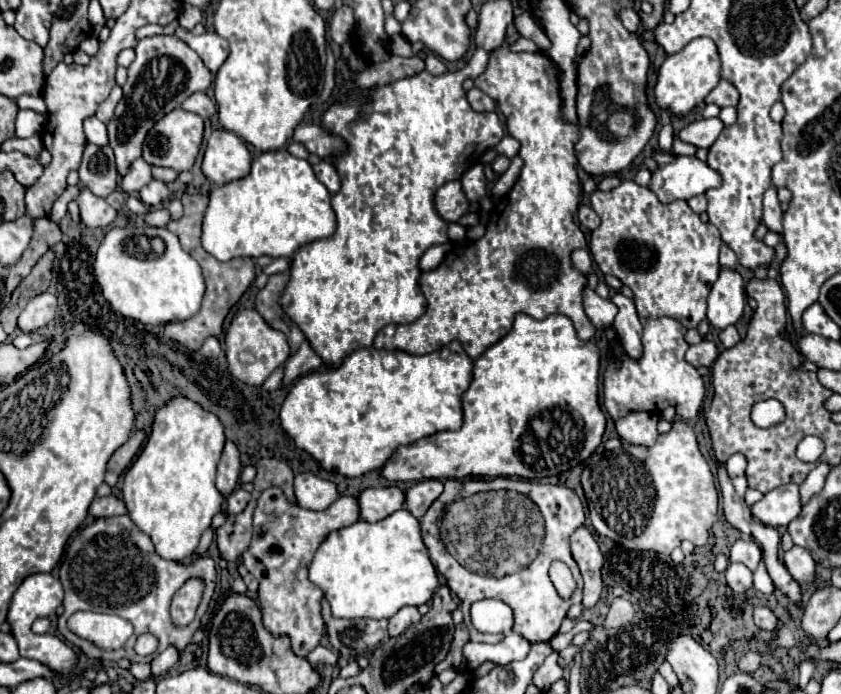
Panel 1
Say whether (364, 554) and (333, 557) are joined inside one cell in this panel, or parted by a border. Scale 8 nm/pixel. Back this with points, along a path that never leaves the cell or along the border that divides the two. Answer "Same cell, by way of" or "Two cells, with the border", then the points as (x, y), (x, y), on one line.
Same cell, by way of (353, 549)

